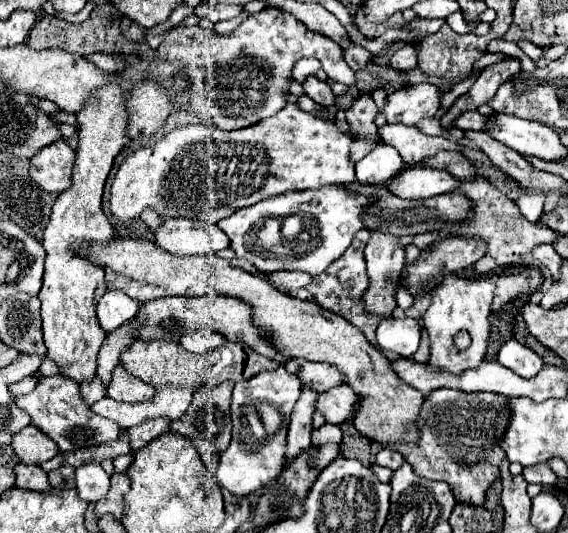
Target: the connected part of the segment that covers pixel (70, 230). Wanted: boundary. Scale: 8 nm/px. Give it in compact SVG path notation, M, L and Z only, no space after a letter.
M109 84L97 90L95 98L91 98L85 104L85 110L77 114L77 120L79 144L73 168L73 186L57 196L41 240L47 256L39 300L47 358L51 358L59 366L61 376L83 384L95 378L97 354L107 336L95 314L95 306L107 292L107 286L103 280L103 268L75 256L73 250L85 242L111 242L115 236L109 218L101 210L101 196L115 156L121 152L123 146L129 144L129 138L125 134L127 112L123 106L121 86Z

